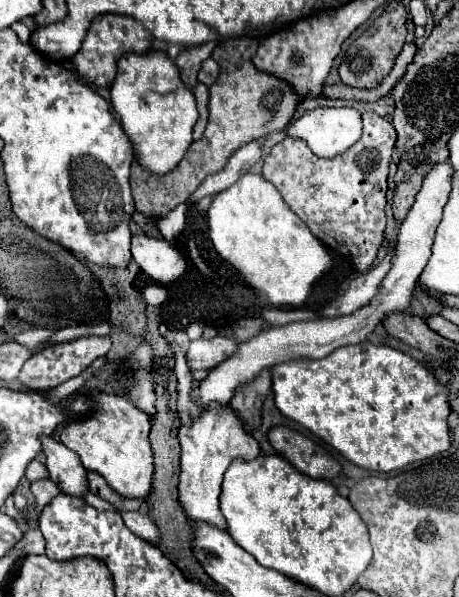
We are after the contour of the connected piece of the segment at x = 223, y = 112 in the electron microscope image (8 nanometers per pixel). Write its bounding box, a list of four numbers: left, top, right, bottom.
[131,38,299,218]

